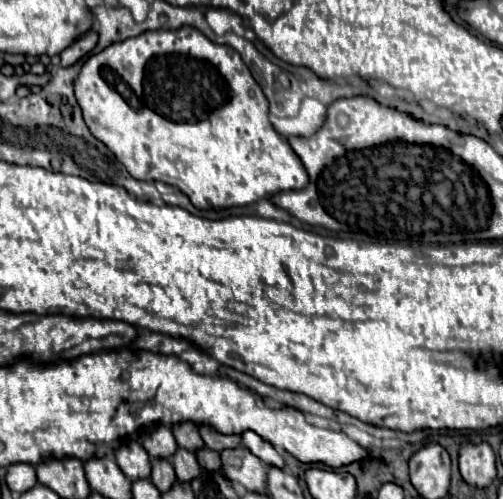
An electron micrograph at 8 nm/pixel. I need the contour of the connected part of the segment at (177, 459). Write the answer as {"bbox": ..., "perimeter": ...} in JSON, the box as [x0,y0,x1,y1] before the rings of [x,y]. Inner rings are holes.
{"bbox":[172,447,200,481],"perimeter":[[[178,447],[176,453],[172,455],[172,467],[180,481],[192,481],[196,475],[200,475],[200,465],[196,463],[196,455],[184,447]]]}

